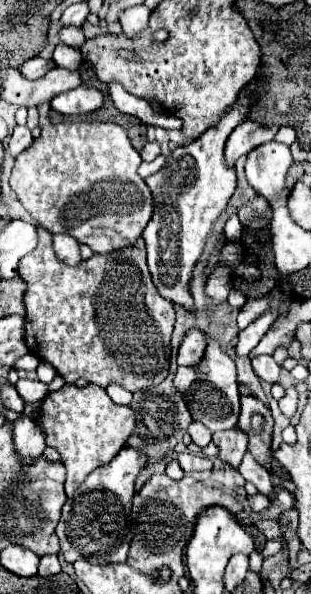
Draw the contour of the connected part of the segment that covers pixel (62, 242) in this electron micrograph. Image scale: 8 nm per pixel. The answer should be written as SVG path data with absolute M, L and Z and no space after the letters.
M53 235L53 251L61 263L67 263L67 265L81 263L79 243L69 235Z

